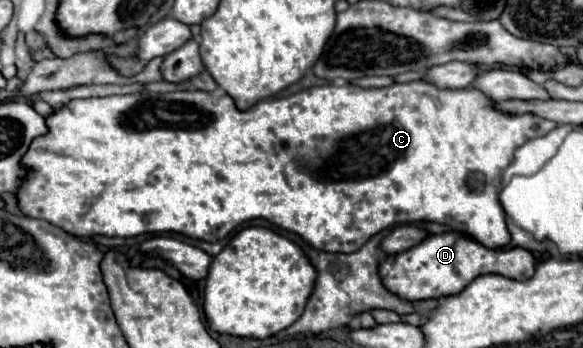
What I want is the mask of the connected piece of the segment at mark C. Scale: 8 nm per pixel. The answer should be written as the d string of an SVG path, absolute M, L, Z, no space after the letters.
M410 82L410 84L392 84L388 88L358 88L352 84L344 86L314 86L302 92L296 92L288 98L262 100L254 108L238 110L230 96L214 98L202 90L180 90L168 94L128 94L128 96L108 96L108 98L88 98L88 100L72 100L64 108L56 110L46 118L48 134L36 138L22 158L22 164L28 168L26 180L18 190L18 206L30 218L46 220L72 236L86 238L92 234L102 234L107 237L128 238L138 234L160 234L160 232L176 232L194 240L218 242L226 238L236 226L242 222L262 218L272 222L274 226L298 234L308 246L324 250L324 252L356 252L362 244L366 244L374 234L394 224L404 222L438 222L446 224L456 232L468 234L486 248L504 248L510 242L510 234L506 230L504 210L498 200L498 192L502 186L502 172L514 160L514 152L524 146L528 140L546 136L556 128L554 122L544 120L534 114L502 114L494 110L494 102L478 92L478 90L440 90L428 82Z

